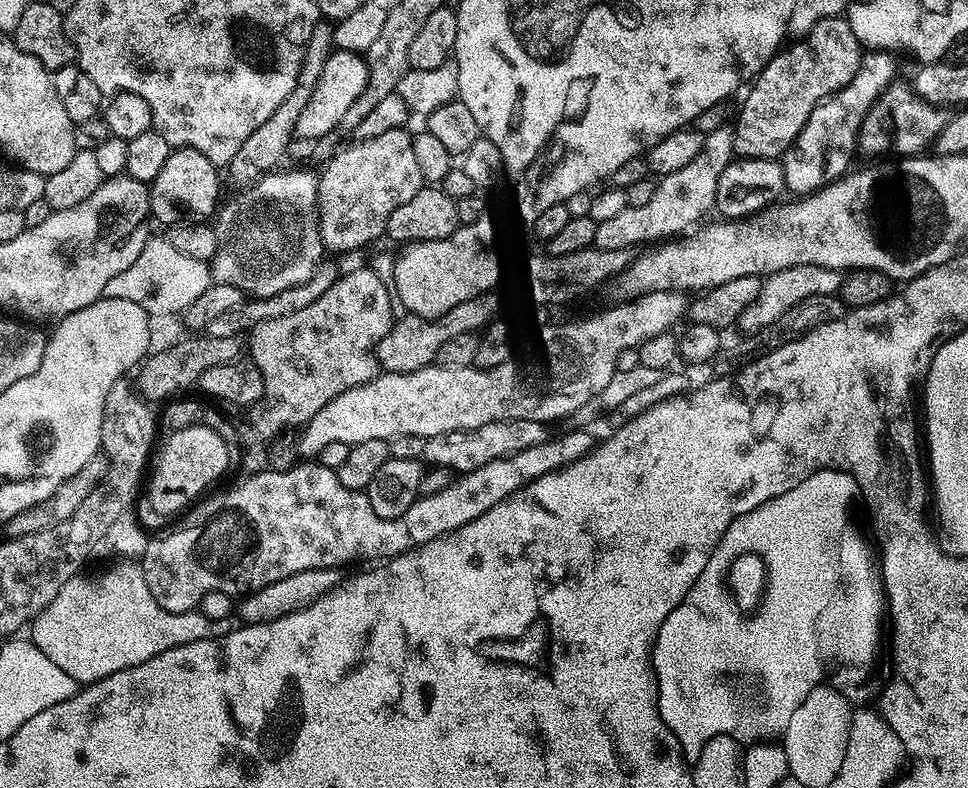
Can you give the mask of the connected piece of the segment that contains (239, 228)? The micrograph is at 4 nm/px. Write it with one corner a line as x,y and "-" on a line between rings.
292,168
289,172
280,172
281,170
273,170
266,176
260,177
259,180
247,185
228,205
225,203
219,209
218,215
214,220
214,231
216,234
216,253
210,262
212,269
213,281
217,284
225,284
226,286
234,286
238,290
244,292
245,297
257,298
274,294
279,294
282,290
288,290
291,287
297,287
299,284
306,283
315,274
316,269
322,263
322,257
325,255
326,249
324,243
320,240
320,215
316,212
316,199
318,198
318,176
315,171
307,172
304,168

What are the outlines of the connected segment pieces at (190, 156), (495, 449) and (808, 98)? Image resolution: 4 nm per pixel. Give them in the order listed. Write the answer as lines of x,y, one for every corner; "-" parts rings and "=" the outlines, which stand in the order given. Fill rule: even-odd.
173,148
166,164
150,183
150,212
163,226
203,224
217,215
220,200
220,176
217,165
193,148
=
536,419
499,420
496,423
487,423
470,431
443,432
426,438
423,450
423,461
442,468
454,470
453,473
463,474
473,472
474,469
484,466
487,462
497,461
498,458
509,457
510,454
526,450
531,446
541,445
550,438
549,425
=
826,18
811,28
807,36
792,43
796,44
781,47
747,89
748,97
732,128
737,157
771,160
783,157
794,138
798,138
802,126
806,126
806,118
810,118
812,111
858,74
862,45
847,19

